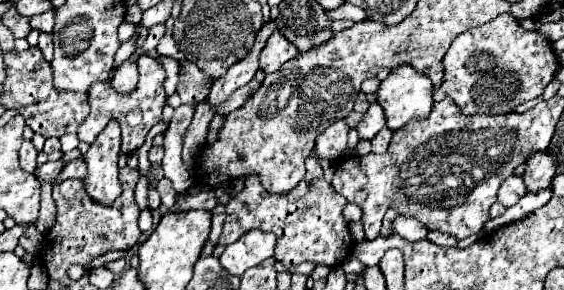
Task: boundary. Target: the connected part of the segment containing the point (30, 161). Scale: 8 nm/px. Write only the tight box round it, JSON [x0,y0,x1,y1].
[20,140,38,172]

